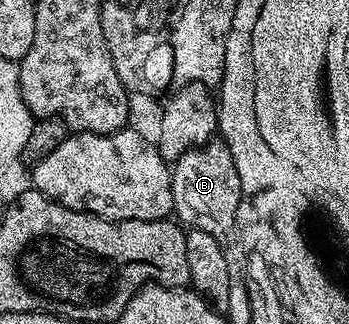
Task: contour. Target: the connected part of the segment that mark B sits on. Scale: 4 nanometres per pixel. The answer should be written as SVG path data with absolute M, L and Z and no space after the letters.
M210 140L198 149L188 150L184 156L172 163L171 173L173 214L186 227L208 232L215 236L215 240L219 240L225 251L232 251L232 246L238 241L237 209L243 197L243 183L233 167L229 147L220 140Z

